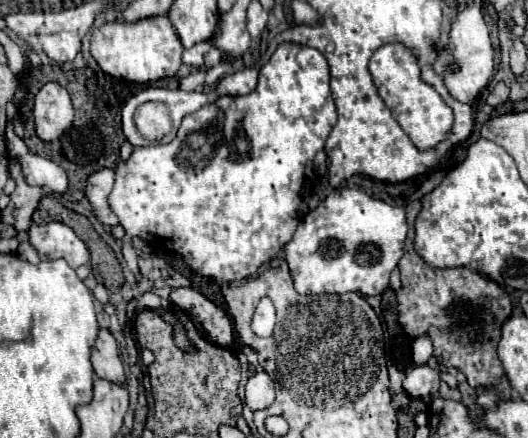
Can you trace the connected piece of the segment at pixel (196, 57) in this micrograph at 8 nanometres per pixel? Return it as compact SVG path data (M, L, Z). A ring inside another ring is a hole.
M210 41L196 43L194 47L184 51L184 63L190 67L196 67L196 69L202 69L204 67L204 55L208 53L208 49L210 49Z

